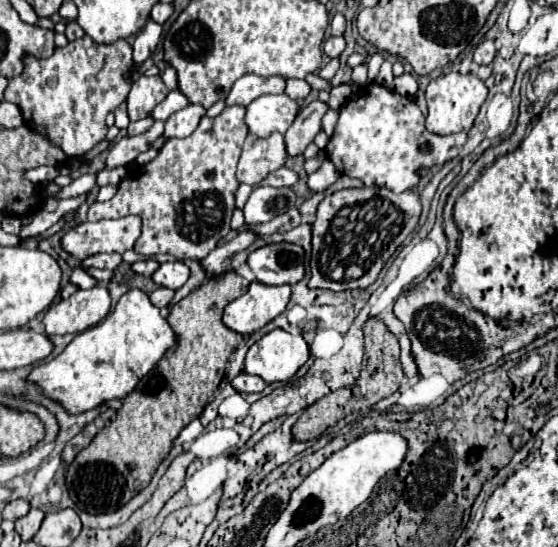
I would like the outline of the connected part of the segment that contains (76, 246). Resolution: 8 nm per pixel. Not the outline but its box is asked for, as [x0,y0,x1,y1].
[62,216,142,260]

